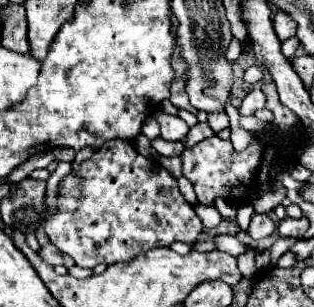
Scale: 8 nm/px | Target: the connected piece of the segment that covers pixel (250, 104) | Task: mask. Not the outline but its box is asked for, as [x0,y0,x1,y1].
[239,87,265,115]

